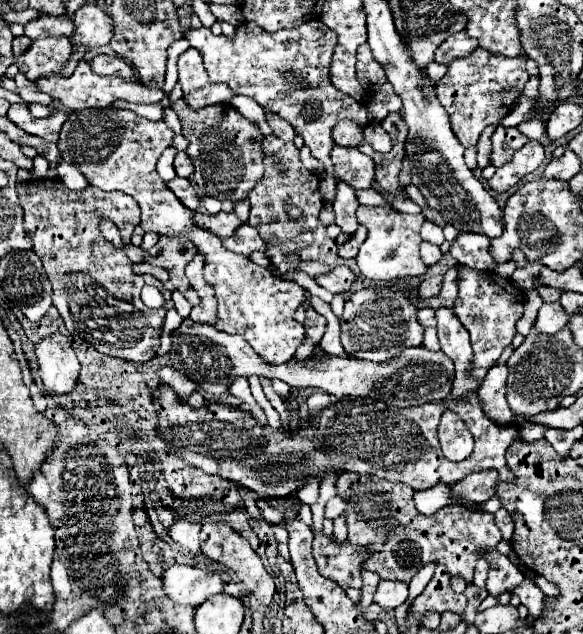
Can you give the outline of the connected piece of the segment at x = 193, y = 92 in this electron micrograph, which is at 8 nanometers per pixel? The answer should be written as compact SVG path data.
M188 48L178 58L178 84L184 90L184 100L194 110L232 100L232 92L228 92L226 84L209 83L204 72L202 56L194 48Z

